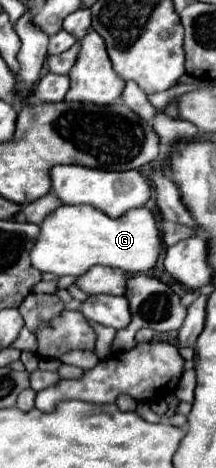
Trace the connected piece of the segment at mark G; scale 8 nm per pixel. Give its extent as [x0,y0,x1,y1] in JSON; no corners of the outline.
[30,204,162,276]

